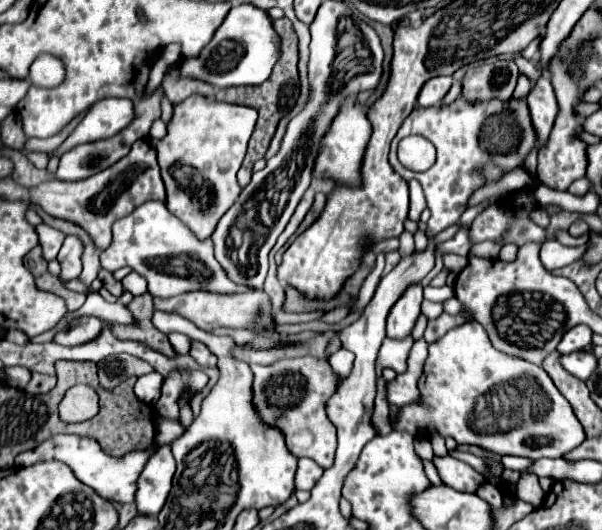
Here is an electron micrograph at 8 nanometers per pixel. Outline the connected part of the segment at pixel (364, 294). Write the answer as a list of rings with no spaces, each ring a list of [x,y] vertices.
[[[381,253],[380,255],[377,255],[375,266],[368,277],[365,279],[360,289],[358,298],[353,308],[353,312],[361,313],[366,305],[370,302],[375,293],[377,285],[380,282],[384,267],[385,255]]]

